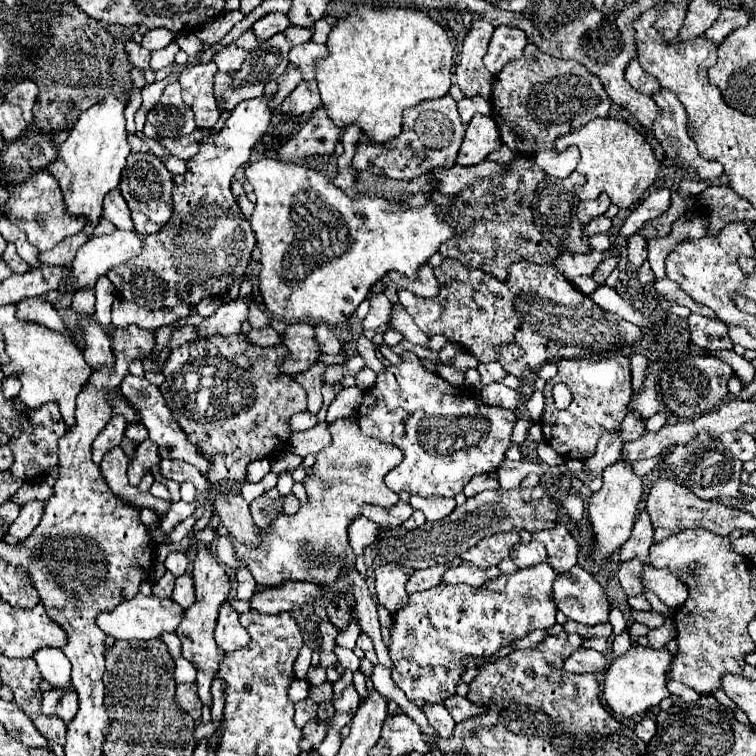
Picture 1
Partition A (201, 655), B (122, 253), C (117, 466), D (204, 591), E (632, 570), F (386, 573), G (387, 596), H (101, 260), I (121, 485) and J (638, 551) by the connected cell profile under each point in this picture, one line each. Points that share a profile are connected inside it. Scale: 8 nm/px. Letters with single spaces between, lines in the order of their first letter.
A D
B H
C I
E
F G
J

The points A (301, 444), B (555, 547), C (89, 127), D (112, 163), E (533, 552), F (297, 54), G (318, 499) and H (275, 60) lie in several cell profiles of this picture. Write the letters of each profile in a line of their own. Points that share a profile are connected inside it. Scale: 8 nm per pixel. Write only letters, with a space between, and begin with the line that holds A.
A
B
C D
E
F
G
H

